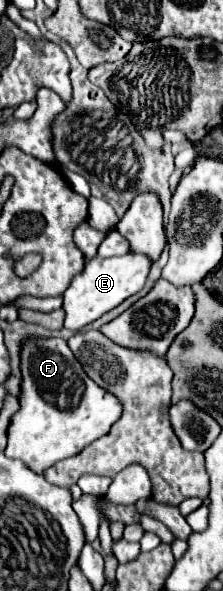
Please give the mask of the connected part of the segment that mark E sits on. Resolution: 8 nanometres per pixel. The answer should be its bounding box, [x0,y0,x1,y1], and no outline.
[63,254,151,332]

